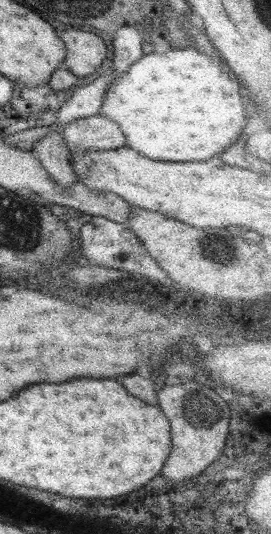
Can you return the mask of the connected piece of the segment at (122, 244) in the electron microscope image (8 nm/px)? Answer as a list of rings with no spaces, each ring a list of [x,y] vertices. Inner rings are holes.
[[[92,216],[92,220],[88,220],[80,228],[81,252],[90,263],[98,263],[98,265],[114,267],[130,273],[142,273],[144,277],[150,277],[154,283],[180,287],[178,283],[168,279],[168,274],[164,275],[165,271],[160,264],[146,252],[141,239],[128,226],[100,216]]]

